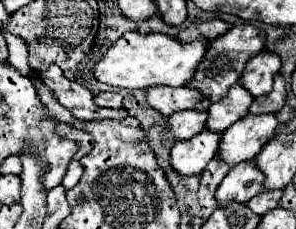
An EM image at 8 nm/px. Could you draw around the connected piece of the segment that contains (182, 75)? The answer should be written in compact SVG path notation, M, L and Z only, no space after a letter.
M126 32L120 40L116 40L110 50L102 56L102 60L94 66L94 76L100 82L120 86L120 88L150 88L150 86L186 86L192 80L200 60L204 58L210 42L206 38L198 38L190 44L180 42L168 34L156 32Z

